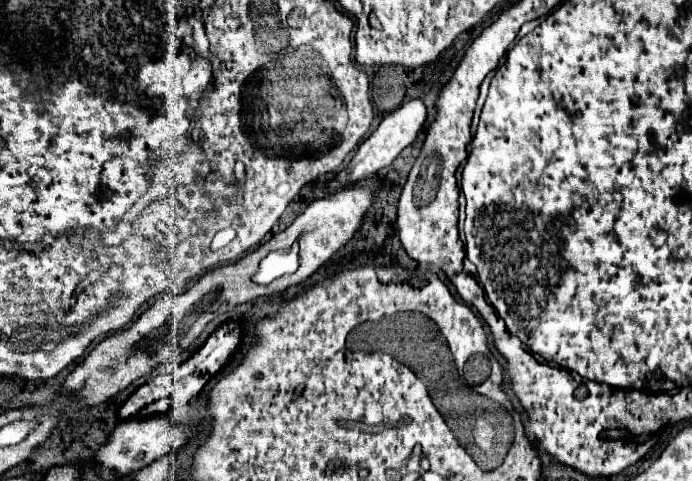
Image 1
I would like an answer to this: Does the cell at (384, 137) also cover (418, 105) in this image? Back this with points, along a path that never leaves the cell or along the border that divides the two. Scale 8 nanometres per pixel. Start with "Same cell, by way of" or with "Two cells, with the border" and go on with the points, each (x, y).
Same cell, by way of (397, 123)

